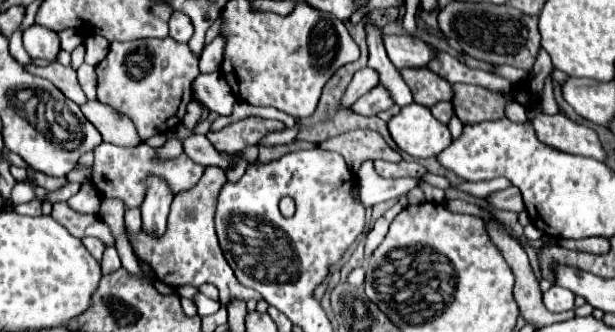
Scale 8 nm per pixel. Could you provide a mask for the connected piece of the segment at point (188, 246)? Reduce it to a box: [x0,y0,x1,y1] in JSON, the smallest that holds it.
[126,167,262,307]

